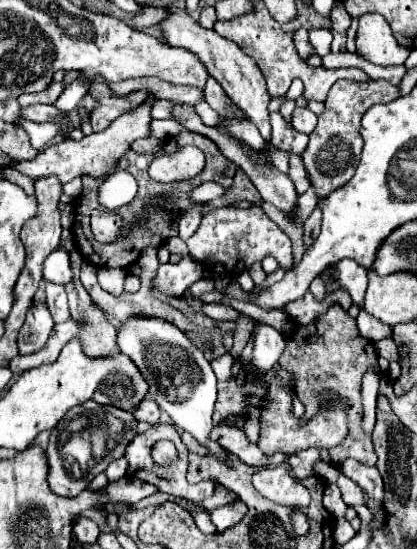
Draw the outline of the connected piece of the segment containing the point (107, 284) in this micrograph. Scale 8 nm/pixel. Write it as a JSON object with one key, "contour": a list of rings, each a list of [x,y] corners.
{"contour":[[[102,269],[98,271],[98,283],[104,291],[112,295],[120,295],[124,291],[124,279],[126,279],[126,269]]]}

